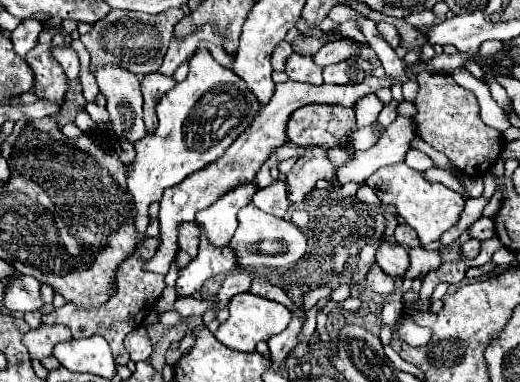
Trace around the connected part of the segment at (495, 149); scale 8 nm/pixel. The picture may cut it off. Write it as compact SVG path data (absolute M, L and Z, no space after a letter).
M419 74L419 94L415 98L417 116L415 130L429 146L443 152L455 168L467 176L483 176L503 150L503 138L499 130L483 124L479 116L479 104L473 92L455 84L447 74Z

